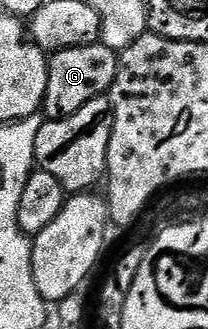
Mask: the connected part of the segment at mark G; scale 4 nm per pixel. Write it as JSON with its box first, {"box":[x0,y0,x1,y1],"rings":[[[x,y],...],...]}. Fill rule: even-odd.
{"box":[43,41,118,120],"rings":[[[98,41],[91,45],[72,47],[52,52],[49,59],[49,80],[43,104],[46,120],[71,117],[71,113],[79,113],[87,101],[108,96],[117,76],[118,52],[106,47]]]}

